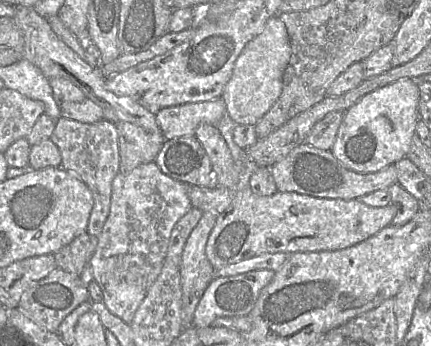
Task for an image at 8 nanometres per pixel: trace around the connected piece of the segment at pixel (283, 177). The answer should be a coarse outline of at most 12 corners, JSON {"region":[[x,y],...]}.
{"region":[[306,142],[271,166],[278,191],[357,199],[398,182]]}

